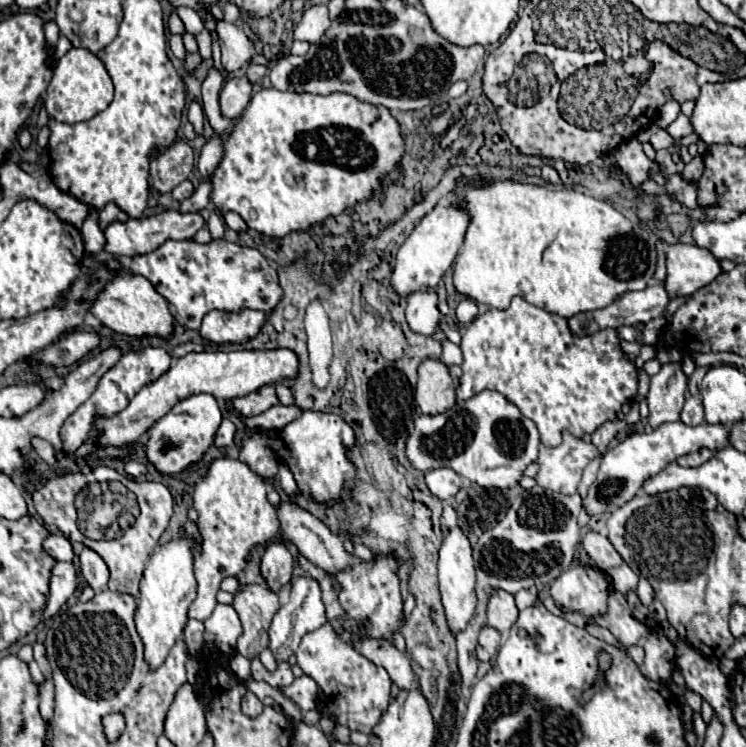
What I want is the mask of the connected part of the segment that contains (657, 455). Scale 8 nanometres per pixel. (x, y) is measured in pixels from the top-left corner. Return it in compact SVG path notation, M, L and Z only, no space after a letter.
M670 422L662 424L660 428L654 428L650 432L628 432L624 440L614 444L602 458L596 480L588 488L586 498L582 500L582 508L594 518L612 512L614 508L620 508L624 502L634 498L646 478L652 478L654 474L662 472L666 464L674 462L678 456L696 452L700 448L720 450L728 448L728 434L730 426L726 424L700 424L700 426L686 426L684 422Z

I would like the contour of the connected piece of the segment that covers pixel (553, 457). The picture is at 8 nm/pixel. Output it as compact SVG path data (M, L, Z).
M570 434L562 438L560 446L550 448L540 444L540 454L536 460L540 470L534 480L538 486L552 492L576 494L584 466L588 466L596 456L598 450L594 444L588 444L582 438L570 438Z

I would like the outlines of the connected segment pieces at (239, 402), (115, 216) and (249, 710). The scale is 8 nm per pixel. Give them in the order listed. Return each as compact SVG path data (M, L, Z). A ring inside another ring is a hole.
M262 386L262 388L258 388L258 390L242 396L242 398L232 400L232 406L242 416L258 416L274 404L278 404L278 396L274 392L274 386Z
M108 204L108 206L100 212L100 226L106 228L106 226L108 226L110 222L114 222L114 220L124 222L124 220L128 220L128 216L126 216L116 204Z
M248 690L244 696L242 696L242 712L246 714L246 716L258 716L260 712L262 712L262 708L264 708L264 704Z

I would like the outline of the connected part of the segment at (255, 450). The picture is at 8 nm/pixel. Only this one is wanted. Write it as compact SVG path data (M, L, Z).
M262 436L250 438L238 456L240 462L244 462L254 474L258 474L264 480L274 480L278 474L278 460L276 454L268 448L266 440Z

